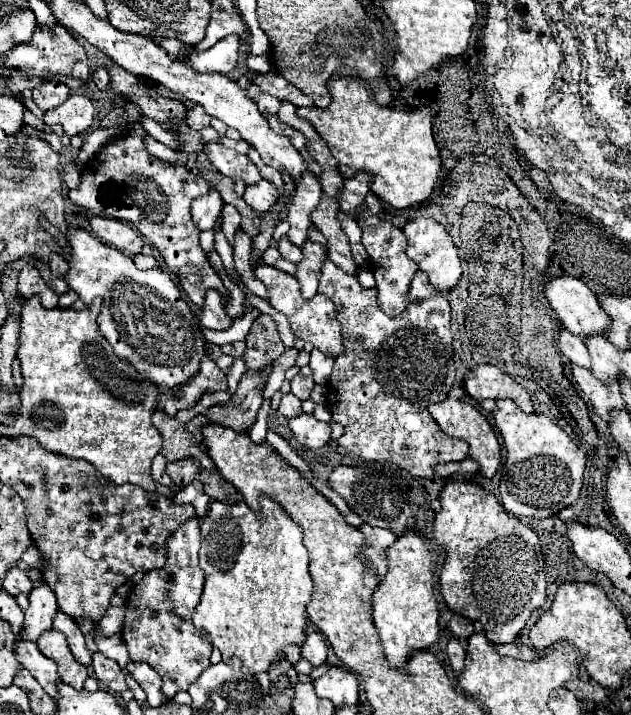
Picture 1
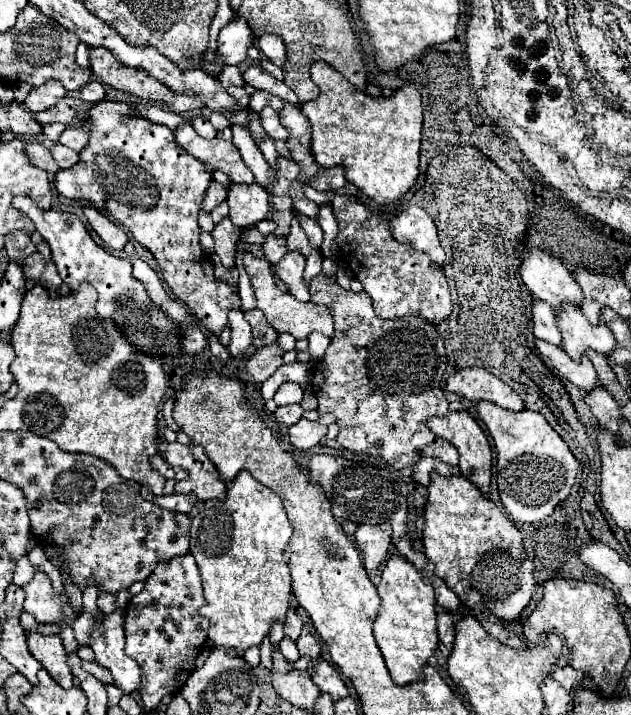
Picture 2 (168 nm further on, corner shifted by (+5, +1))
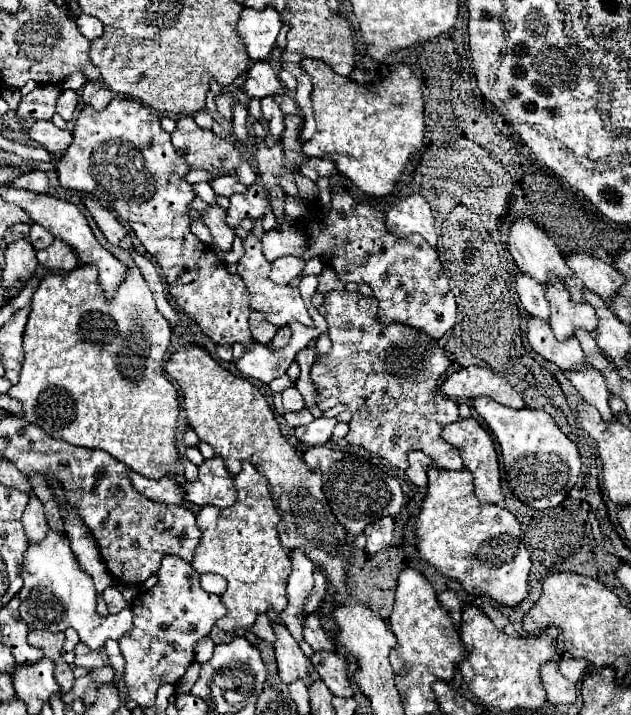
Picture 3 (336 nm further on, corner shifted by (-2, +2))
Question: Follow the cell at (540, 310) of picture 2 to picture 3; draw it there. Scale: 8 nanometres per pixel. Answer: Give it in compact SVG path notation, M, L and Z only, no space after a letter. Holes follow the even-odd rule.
M517 272L515 288L517 288L517 294L519 294L519 300L521 300L523 308L529 314L533 314L541 320L549 318L549 304L545 300L545 290L537 280L531 280L531 276L527 276L523 272Z

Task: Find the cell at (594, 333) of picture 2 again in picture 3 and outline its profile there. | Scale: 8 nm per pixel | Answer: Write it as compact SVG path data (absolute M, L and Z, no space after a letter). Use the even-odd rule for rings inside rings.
M547 280L545 296L551 308L549 326L557 340L573 336L575 328L587 328L589 332L597 328L595 310L587 302L573 302L561 280Z

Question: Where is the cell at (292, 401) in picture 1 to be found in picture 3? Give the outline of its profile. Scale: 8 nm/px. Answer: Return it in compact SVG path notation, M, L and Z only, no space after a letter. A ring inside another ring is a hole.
M303 408L301 412L291 412L291 414L285 414L285 420L289 426L303 426L303 424L309 424L313 420L311 412L307 408Z

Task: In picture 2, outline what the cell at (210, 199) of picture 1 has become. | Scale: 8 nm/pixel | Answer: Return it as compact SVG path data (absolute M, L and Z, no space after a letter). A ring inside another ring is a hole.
M212 181L210 187L208 187L208 191L206 191L206 195L204 195L204 201L202 201L202 205L200 205L200 211L210 213L210 211L212 211L216 205L220 205L224 199L226 199L226 187L220 185L218 181Z

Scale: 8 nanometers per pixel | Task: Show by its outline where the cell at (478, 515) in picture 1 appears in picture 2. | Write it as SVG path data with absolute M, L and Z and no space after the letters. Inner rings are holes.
M432 473L432 481L428 485L428 501L424 511L424 553L436 565L434 573L460 597L460 601L478 613L494 613L498 619L514 621L526 609L524 603L536 593L536 581L532 571L532 559L528 549L524 547L524 539L518 527L512 523L508 515L504 515L493 501L487 499L462 475L442 477L440 473Z

